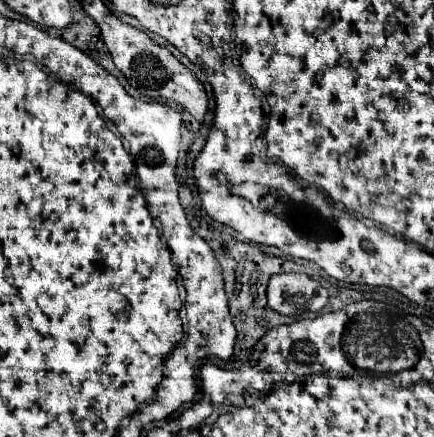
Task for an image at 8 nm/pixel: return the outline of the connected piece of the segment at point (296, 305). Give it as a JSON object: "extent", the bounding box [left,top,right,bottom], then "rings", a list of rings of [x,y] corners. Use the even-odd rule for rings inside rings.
{"extent":[266,273,328,317],"rings":[[[278,273],[278,275],[274,275],[268,283],[266,295],[268,295],[268,305],[274,311],[278,311],[282,315],[290,315],[290,317],[302,315],[304,311],[316,313],[328,303],[328,291],[318,281],[314,281],[302,273]]]}

